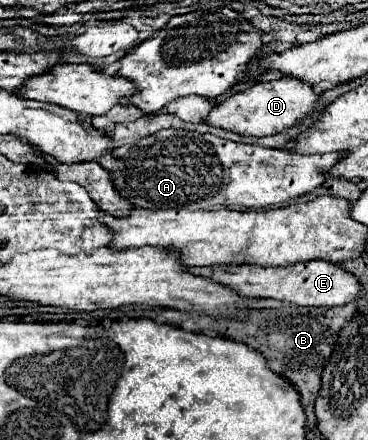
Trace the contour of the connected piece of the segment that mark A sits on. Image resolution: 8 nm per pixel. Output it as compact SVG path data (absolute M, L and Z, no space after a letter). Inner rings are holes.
M163 129L137 141L131 149L117 151L117 169L111 175L115 189L143 209L221 209L229 205L257 209L295 201L315 191L343 155L341 151L301 155L287 149L235 143L211 133Z

